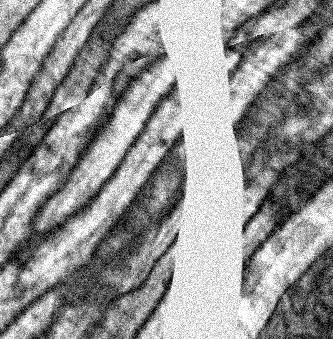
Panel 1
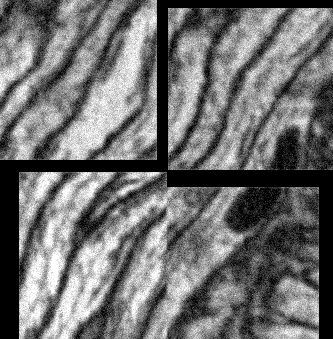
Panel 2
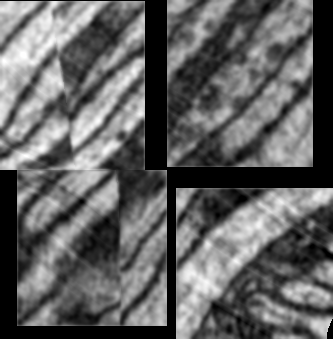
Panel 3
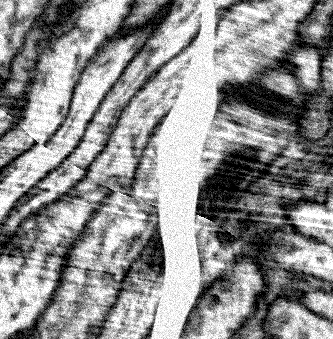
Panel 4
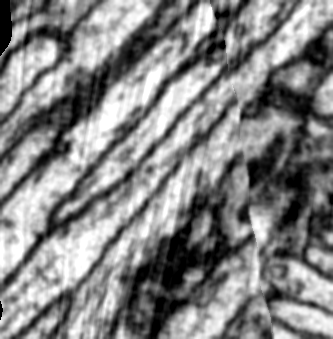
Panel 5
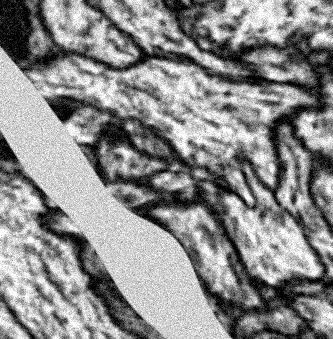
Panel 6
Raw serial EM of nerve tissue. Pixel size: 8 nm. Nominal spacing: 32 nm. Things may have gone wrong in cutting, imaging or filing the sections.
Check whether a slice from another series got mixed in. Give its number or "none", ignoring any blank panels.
6

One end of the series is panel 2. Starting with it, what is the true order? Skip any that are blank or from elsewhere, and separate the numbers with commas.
2, 4, 5, 1, 3

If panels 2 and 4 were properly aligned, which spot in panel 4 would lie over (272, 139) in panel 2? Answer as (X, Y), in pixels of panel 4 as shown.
(218, 143)

